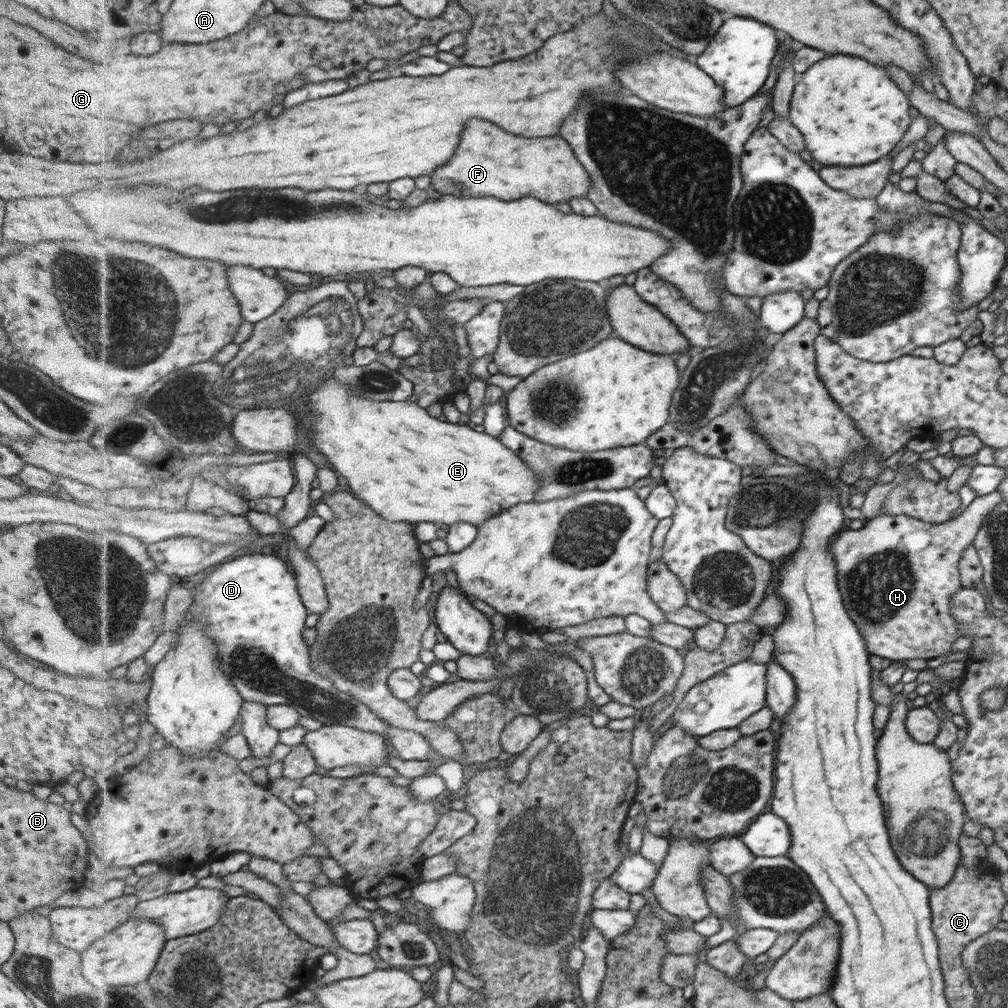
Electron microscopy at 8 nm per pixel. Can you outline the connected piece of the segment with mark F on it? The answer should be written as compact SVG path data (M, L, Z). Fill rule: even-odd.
M471 120L459 156L447 168L431 174L430 189L442 196L495 196L505 201L534 197L547 204L567 203L589 196L591 189L592 176L577 158L571 144L563 138L523 138L487 120Z

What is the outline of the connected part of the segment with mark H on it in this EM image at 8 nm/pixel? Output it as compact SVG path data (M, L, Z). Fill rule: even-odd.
M995 490L983 496L975 496L959 515L946 522L931 524L905 514L895 516L880 514L875 518L865 520L864 525L857 530L849 528L843 529L834 536L829 544L828 552L832 554L832 559L836 564L838 591L841 592L842 603L845 605L846 612L849 613L849 617L854 621L854 625L858 628L858 631L862 633L863 640L866 641L867 652L870 652L873 656L886 659L887 661L895 660L899 662L910 659L922 659L923 661L927 661L927 658L941 656L941 654L947 654L947 652L949 652L953 640L959 638L957 624L955 624L955 619L951 616L951 598L961 587L959 573L957 573L957 560L960 559L961 552L963 552L969 544L973 544L977 532L984 526L983 522L984 519L987 519L987 514L990 514L1000 502L1004 502L1004 498L999 491Z

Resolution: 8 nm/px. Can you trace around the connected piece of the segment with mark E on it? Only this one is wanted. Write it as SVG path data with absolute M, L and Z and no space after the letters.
M332 372L321 384L323 386L309 398L307 404L316 420L309 431L312 445L348 481L349 490L391 522L416 524L429 521L444 527L459 522L481 524L493 518L493 506L497 516L519 503L533 502L538 490L542 490L542 480L537 478L535 469L531 470L527 462L523 462L499 437L490 436L470 423L451 423L429 416L418 401L363 398L344 382L339 382Z

